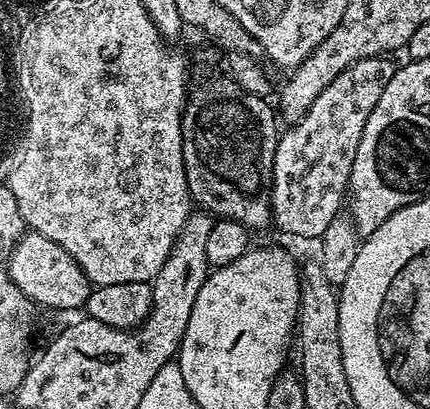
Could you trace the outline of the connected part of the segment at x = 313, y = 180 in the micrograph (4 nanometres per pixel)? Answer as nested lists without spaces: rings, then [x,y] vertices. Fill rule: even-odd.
[[[386,55],[369,57],[340,71],[312,99],[312,107],[308,107],[306,114],[279,136],[270,188],[273,228],[283,229],[294,237],[320,239],[328,231],[328,223],[343,212],[364,123],[368,123],[368,115],[380,103],[380,95],[384,95],[384,87],[388,87],[388,79],[392,79],[396,68],[390,60]]]

